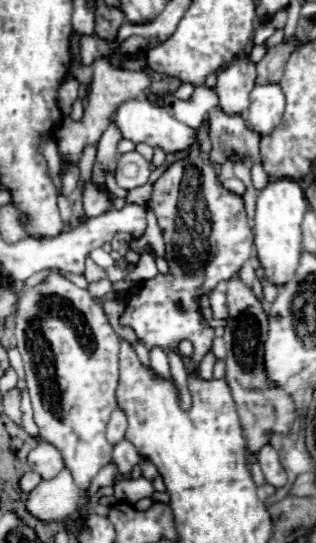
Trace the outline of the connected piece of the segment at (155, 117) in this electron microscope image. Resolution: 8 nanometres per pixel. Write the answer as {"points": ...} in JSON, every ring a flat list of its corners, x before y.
{"points":[[126,100,124,104,118,106,116,114,112,116,112,122,120,128,122,136,132,140,132,142,146,142,150,146,162,148,166,154,168,152,180,152,186,150,194,140,196,140,196,130,174,120,168,116,168,112,162,106,154,106,148,100]]}

